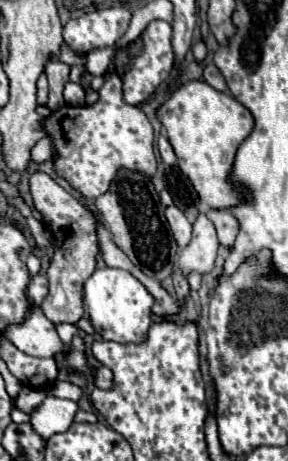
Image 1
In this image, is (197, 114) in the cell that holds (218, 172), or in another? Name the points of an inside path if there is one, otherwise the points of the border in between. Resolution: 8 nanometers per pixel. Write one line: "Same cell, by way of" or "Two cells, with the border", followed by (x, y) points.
Same cell, by way of (208, 142)

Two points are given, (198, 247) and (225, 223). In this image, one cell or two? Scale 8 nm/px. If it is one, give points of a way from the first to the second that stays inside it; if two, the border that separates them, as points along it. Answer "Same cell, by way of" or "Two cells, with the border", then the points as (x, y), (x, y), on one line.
Two cells, with the border (204, 210), (205, 214), (208, 216), (208, 219), (212, 221), (212, 223), (214, 224), (217, 233), (217, 238), (219, 239), (219, 244)

